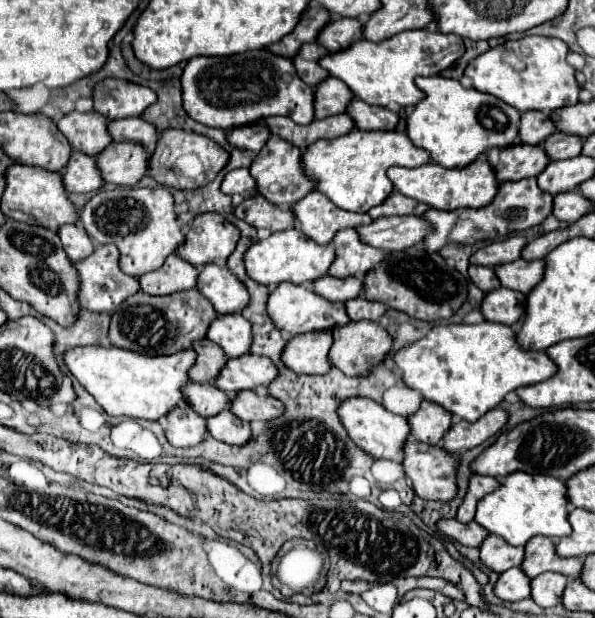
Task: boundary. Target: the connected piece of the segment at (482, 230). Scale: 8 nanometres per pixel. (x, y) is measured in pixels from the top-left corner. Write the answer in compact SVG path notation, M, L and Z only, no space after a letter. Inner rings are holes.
M524 178L516 182L500 184L494 200L482 208L460 208L460 210L436 210L428 208L424 220L434 228L424 236L424 248L428 252L440 252L448 244L476 244L482 240L500 240L516 230L526 230L540 224L552 208L552 196L544 194L536 178Z

